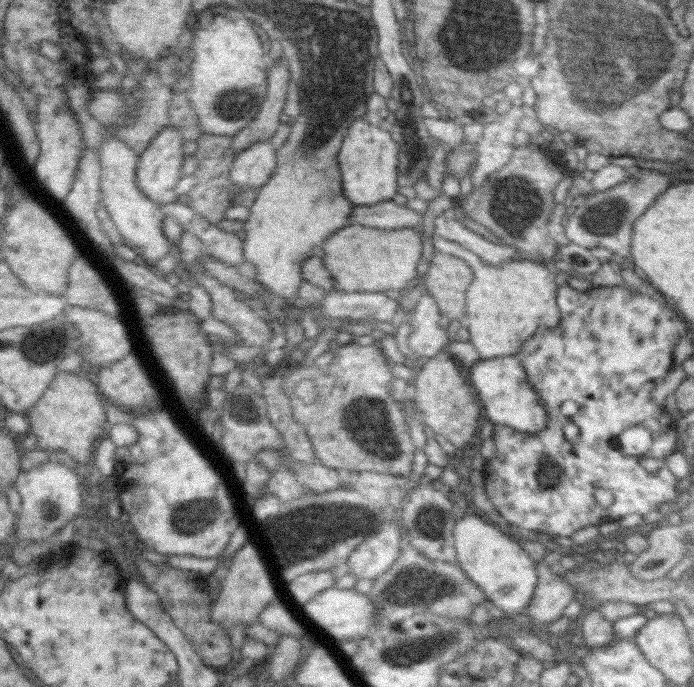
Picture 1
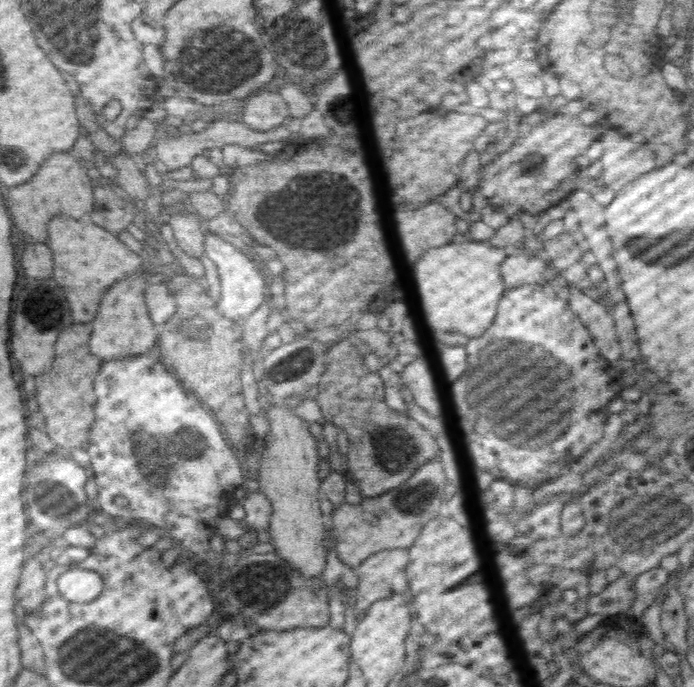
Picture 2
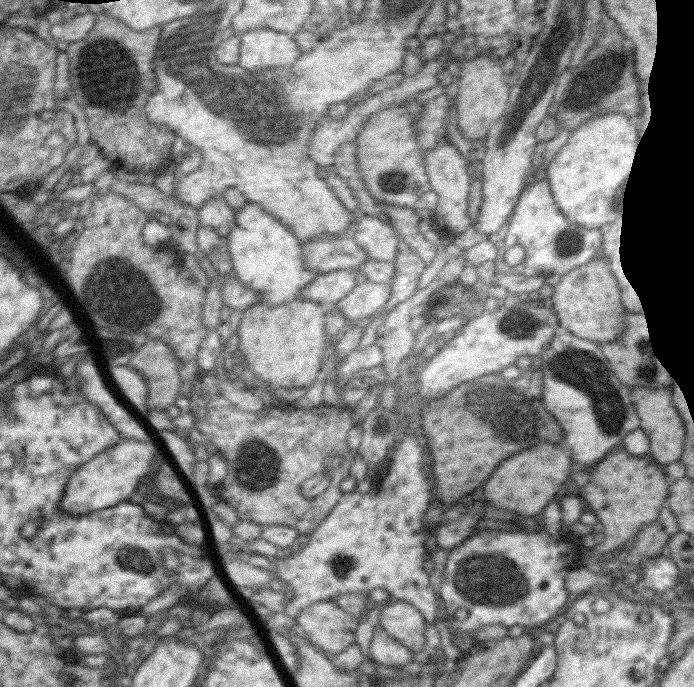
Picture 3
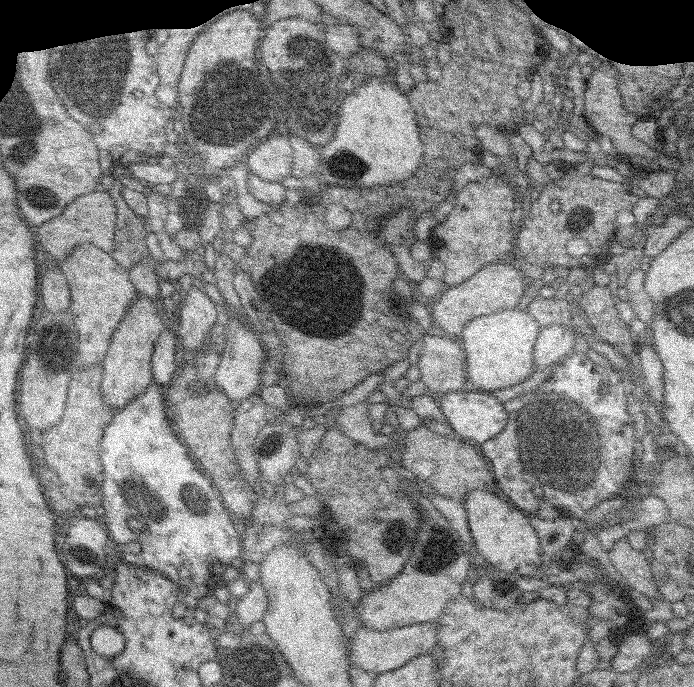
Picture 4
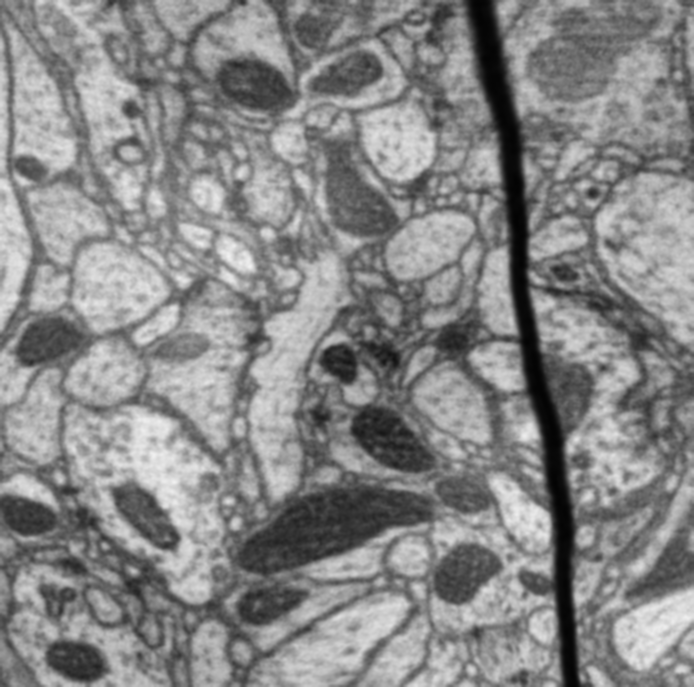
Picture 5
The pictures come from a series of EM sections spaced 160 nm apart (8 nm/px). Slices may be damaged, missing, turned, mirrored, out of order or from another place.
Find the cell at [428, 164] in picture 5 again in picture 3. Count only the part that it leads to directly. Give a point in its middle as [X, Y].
[265, 254]

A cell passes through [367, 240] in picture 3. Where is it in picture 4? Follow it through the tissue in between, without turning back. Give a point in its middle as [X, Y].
[273, 162]

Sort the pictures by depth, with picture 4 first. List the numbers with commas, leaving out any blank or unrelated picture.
4, 2, 5, 1, 3

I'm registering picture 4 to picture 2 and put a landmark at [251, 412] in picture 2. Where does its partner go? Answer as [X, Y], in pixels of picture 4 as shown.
[247, 479]

